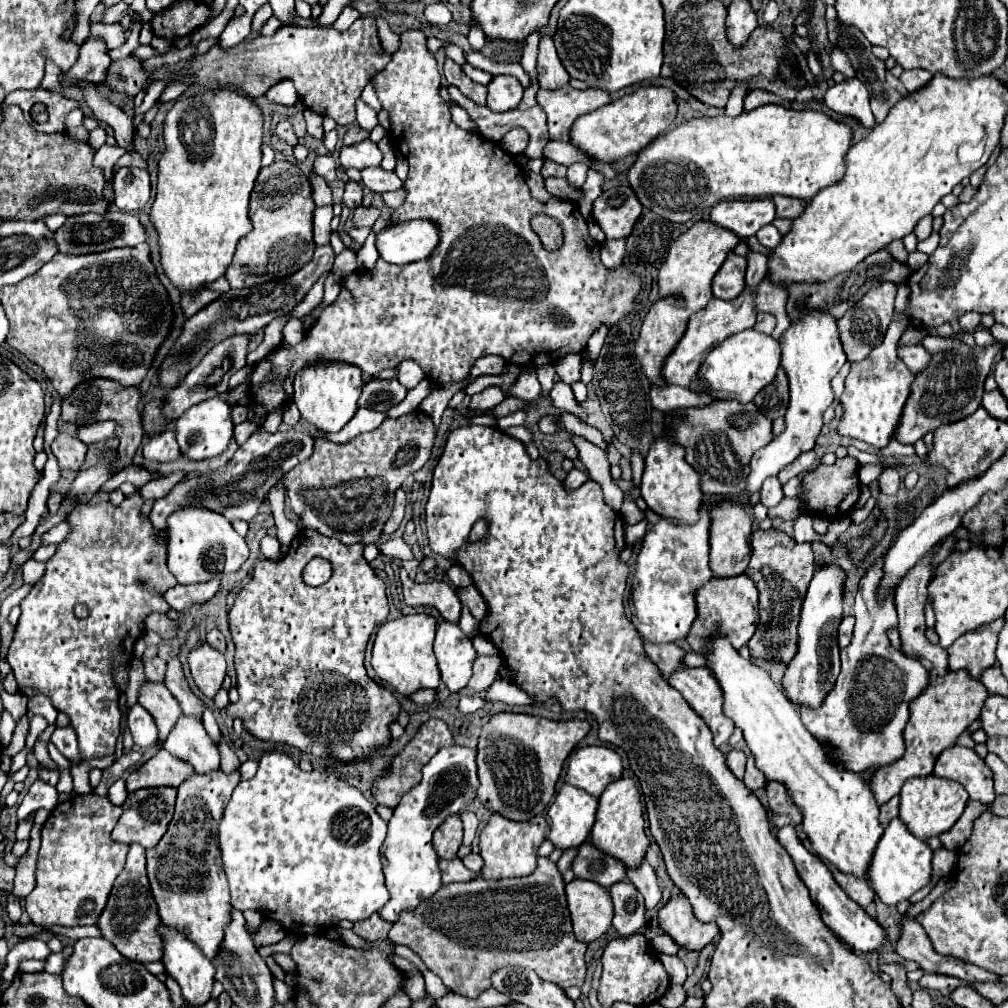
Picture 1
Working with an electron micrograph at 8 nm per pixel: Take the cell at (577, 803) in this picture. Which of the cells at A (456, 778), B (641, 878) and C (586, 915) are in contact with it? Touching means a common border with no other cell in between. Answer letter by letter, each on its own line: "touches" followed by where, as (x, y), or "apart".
A: apart
B: apart
C: apart

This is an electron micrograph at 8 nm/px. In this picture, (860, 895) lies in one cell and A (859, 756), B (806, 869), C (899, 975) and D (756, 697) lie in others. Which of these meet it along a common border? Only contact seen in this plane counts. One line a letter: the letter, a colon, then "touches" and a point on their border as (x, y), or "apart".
A: apart
B: touches (845, 891)
C: apart
D: touches (848, 873)

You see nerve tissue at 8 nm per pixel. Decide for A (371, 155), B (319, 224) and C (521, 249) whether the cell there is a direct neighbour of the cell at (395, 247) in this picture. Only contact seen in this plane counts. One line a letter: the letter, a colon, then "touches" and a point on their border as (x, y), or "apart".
A: apart
B: apart
C: touches (430, 252)

